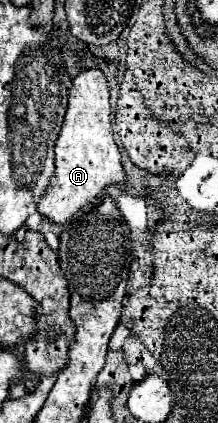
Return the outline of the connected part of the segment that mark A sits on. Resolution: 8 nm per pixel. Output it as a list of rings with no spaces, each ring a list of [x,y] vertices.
[[[87,69],[77,75],[69,89],[69,107],[55,143],[53,187],[37,205],[37,211],[49,221],[65,225],[109,185],[125,185],[125,171],[121,165],[121,153],[113,141],[109,113],[109,87],[105,75],[99,69]]]

